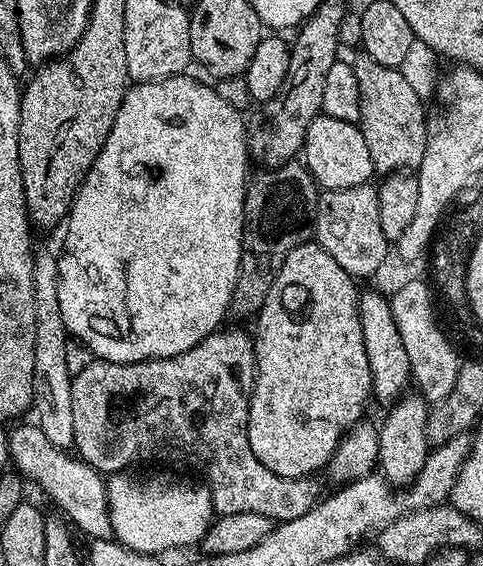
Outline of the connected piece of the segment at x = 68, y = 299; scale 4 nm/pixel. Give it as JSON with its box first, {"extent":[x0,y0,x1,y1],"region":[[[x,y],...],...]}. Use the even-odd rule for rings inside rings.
{"extent":[58,73,248,363],"region":[[[190,73],[173,75],[167,79],[160,79],[157,83],[134,83],[129,88],[124,97],[124,101],[120,105],[120,113],[116,113],[116,121],[112,121],[112,129],[108,133],[108,141],[104,141],[104,149],[100,149],[100,153],[96,157],[96,161],[90,166],[90,171],[86,174],[86,180],[78,187],[78,193],[74,196],[74,204],[70,206],[70,214],[64,220],[64,228],[66,227],[66,252],[60,255],[58,260],[58,287],[60,310],[63,314],[64,325],[67,332],[77,340],[81,346],[85,347],[91,356],[104,359],[108,363],[142,363],[146,359],[167,359],[173,355],[184,353],[188,349],[192,349],[200,341],[204,341],[213,331],[219,330],[223,326],[222,318],[227,318],[230,310],[230,298],[232,297],[232,289],[236,285],[236,277],[240,269],[240,257],[242,256],[242,230],[244,229],[244,197],[246,196],[246,185],[248,182],[248,170],[246,171],[246,163],[248,164],[248,152],[246,150],[246,133],[247,124],[242,123],[243,116],[232,105],[228,105],[228,101],[224,101],[224,97],[220,97],[217,90],[213,86],[210,87],[206,83],[197,83],[190,76]]]}

